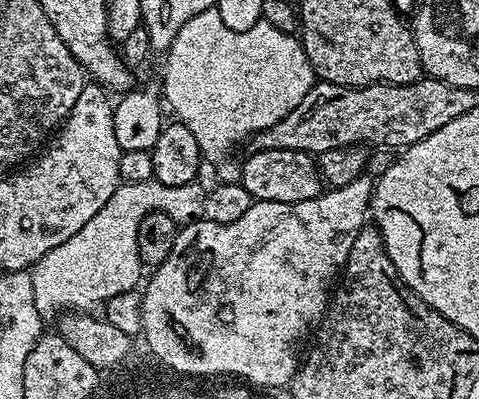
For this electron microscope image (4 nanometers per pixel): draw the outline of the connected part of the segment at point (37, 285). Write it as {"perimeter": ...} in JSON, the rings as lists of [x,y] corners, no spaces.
{"perimeter":[[[153,178],[136,184],[120,183],[113,198],[109,198],[109,202],[105,202],[105,206],[101,206],[101,210],[97,210],[97,214],[93,214],[93,218],[89,218],[89,222],[85,222],[85,226],[81,226],[77,234],[73,234],[73,238],[61,242],[61,246],[53,246],[49,254],[45,254],[31,265],[29,271],[33,282],[33,298],[40,317],[48,318],[47,316],[54,314],[55,308],[87,310],[94,303],[105,304],[114,295],[132,291],[136,287],[134,284],[139,280],[139,272],[141,273],[137,254],[137,230],[141,226],[141,218],[145,218],[145,214],[150,212],[164,212],[180,226],[200,219],[203,216],[204,193],[199,192],[199,187],[198,183],[194,183],[170,188],[158,184]]]}

